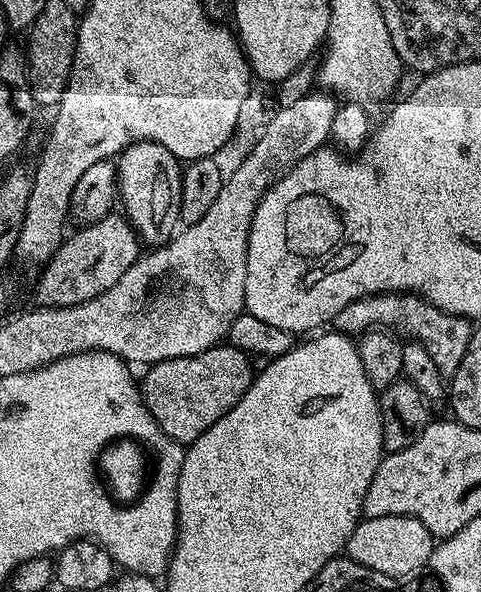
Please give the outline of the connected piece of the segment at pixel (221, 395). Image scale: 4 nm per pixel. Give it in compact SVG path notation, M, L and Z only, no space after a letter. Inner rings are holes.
M218 344L195 356L179 356L154 362L145 379L140 379L141 397L159 428L171 440L188 444L211 424L215 424L247 392L253 382L255 369L250 355L228 344Z

